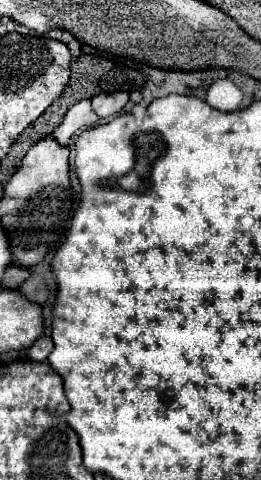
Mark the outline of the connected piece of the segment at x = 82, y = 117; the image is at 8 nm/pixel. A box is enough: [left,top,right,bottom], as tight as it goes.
[50,100,98,146]

